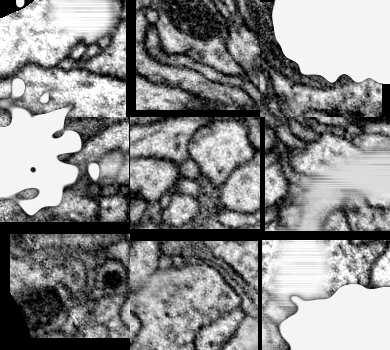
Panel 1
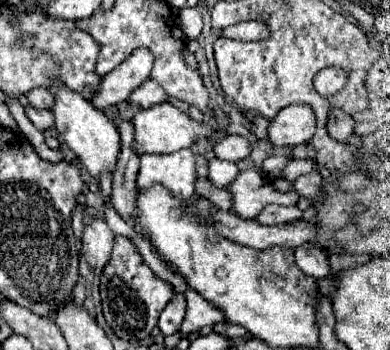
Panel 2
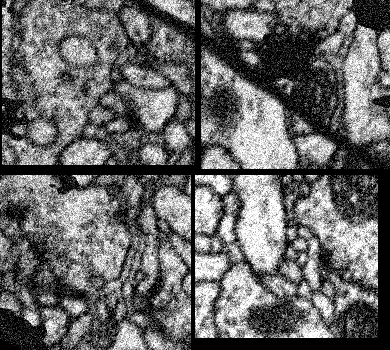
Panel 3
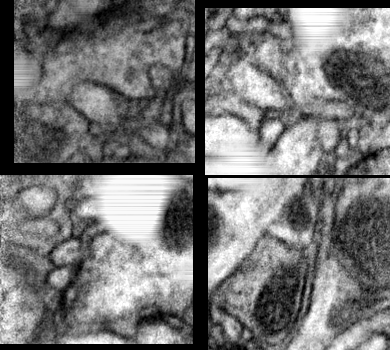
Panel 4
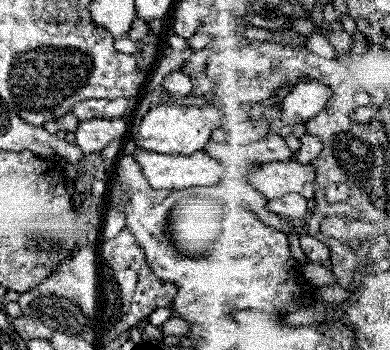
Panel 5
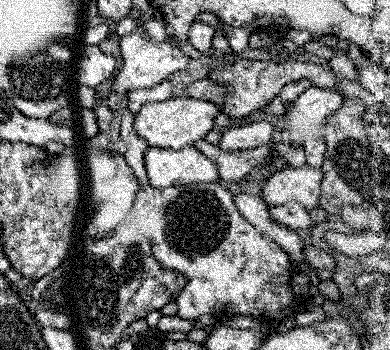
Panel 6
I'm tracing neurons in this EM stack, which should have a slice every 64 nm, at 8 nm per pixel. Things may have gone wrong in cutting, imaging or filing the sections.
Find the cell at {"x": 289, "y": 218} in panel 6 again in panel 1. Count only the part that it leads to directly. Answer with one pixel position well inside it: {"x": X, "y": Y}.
{"x": 108, "y": 166}

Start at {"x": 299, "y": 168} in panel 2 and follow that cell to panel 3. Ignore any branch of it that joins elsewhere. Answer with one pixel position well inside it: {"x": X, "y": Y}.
{"x": 99, "y": 114}

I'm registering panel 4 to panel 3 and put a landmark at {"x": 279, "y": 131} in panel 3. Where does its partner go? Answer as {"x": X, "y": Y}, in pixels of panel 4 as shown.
{"x": 257, "y": 233}

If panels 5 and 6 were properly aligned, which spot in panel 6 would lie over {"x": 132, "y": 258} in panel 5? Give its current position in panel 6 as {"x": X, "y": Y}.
{"x": 132, "y": 256}

